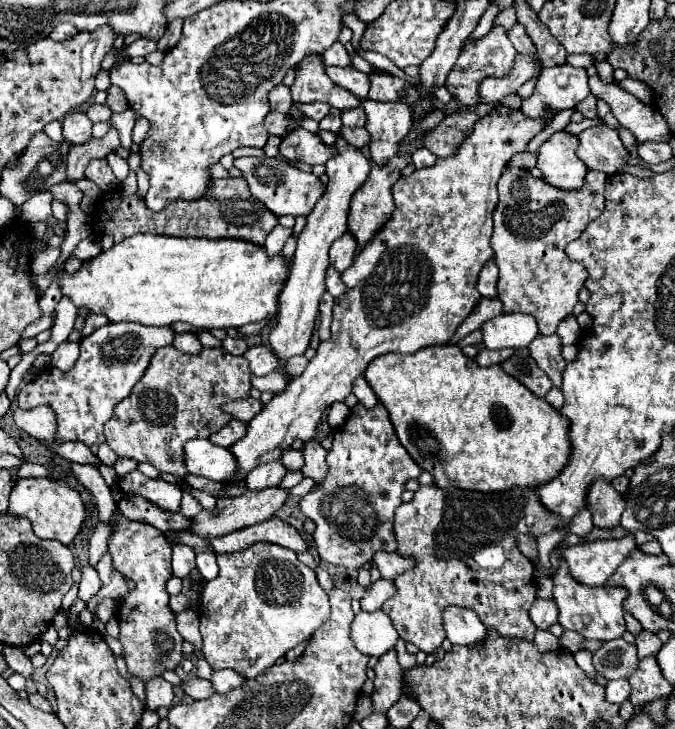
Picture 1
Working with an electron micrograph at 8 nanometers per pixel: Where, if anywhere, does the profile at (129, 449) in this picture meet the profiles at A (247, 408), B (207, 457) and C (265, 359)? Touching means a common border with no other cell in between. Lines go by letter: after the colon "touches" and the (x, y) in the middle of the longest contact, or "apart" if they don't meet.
A: touches (228, 402)
B: touches (183, 450)
C: touches (248, 364)

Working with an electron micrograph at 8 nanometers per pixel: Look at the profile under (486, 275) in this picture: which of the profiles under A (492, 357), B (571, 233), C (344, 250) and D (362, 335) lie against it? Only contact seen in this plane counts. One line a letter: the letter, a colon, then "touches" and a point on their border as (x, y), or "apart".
A: apart
B: touches (498, 276)
C: apart
D: touches (478, 277)

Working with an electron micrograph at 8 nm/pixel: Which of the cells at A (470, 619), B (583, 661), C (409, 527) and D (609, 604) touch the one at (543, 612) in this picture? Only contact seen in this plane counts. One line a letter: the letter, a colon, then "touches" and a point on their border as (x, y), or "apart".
A: apart
B: apart
C: touches (529, 617)
D: touches (556, 608)

